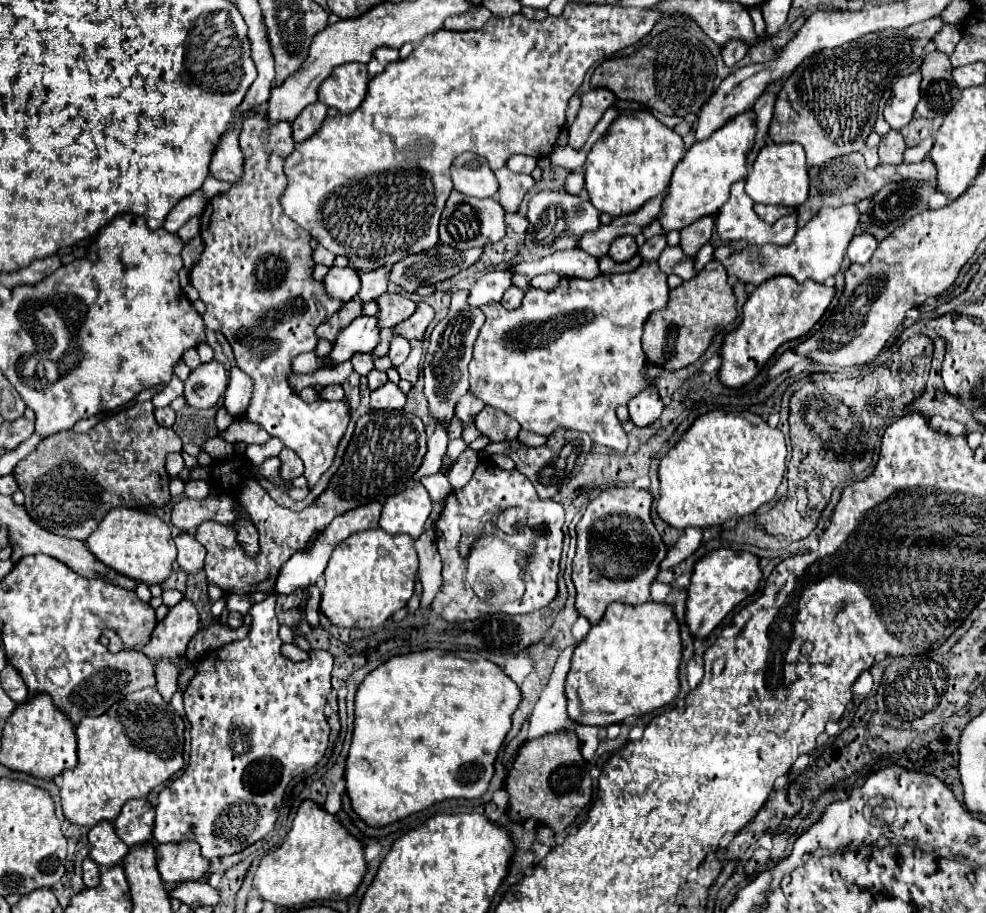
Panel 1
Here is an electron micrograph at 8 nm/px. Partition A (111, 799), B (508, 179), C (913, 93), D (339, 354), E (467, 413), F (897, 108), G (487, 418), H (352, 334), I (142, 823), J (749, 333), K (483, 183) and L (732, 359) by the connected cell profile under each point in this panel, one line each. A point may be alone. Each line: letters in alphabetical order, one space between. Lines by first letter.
A
B
C F
D H
E
G
I
J L
K

